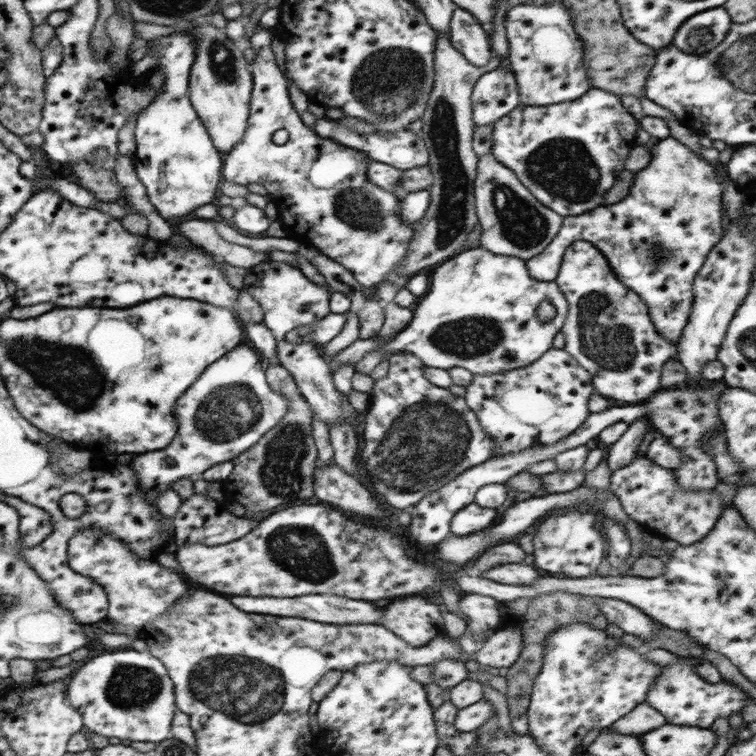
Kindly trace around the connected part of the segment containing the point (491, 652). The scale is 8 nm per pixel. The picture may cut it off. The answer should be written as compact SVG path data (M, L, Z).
M516 627L500 629L499 634L488 639L472 658L484 665L509 669L522 653L523 633Z

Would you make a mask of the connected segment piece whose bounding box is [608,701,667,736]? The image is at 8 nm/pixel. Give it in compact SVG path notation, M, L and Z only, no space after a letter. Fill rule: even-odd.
M647 701L635 706L620 720L612 723L608 728L618 734L642 735L652 729L660 728L667 723L666 717L652 708Z

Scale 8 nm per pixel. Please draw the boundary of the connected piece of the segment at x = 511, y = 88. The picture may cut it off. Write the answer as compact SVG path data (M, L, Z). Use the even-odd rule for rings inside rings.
M495 68L476 81L472 92L473 119L477 126L495 123L520 103L512 69Z

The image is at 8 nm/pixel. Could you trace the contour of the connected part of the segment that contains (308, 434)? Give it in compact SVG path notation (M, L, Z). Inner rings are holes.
M270 364L265 370L265 375L271 388L288 398L287 406L289 407L283 419L272 430L261 436L254 446L251 446L232 461L233 471L231 475L220 482L226 494L232 496L233 500L248 508L250 512L266 512L266 510L274 510L278 506L288 508L288 506L296 506L296 502L302 502L302 500L308 500L308 498L315 496L313 482L318 460L317 448L312 436L312 412L308 409L304 398L300 397L299 388L294 382L293 376L281 364Z

